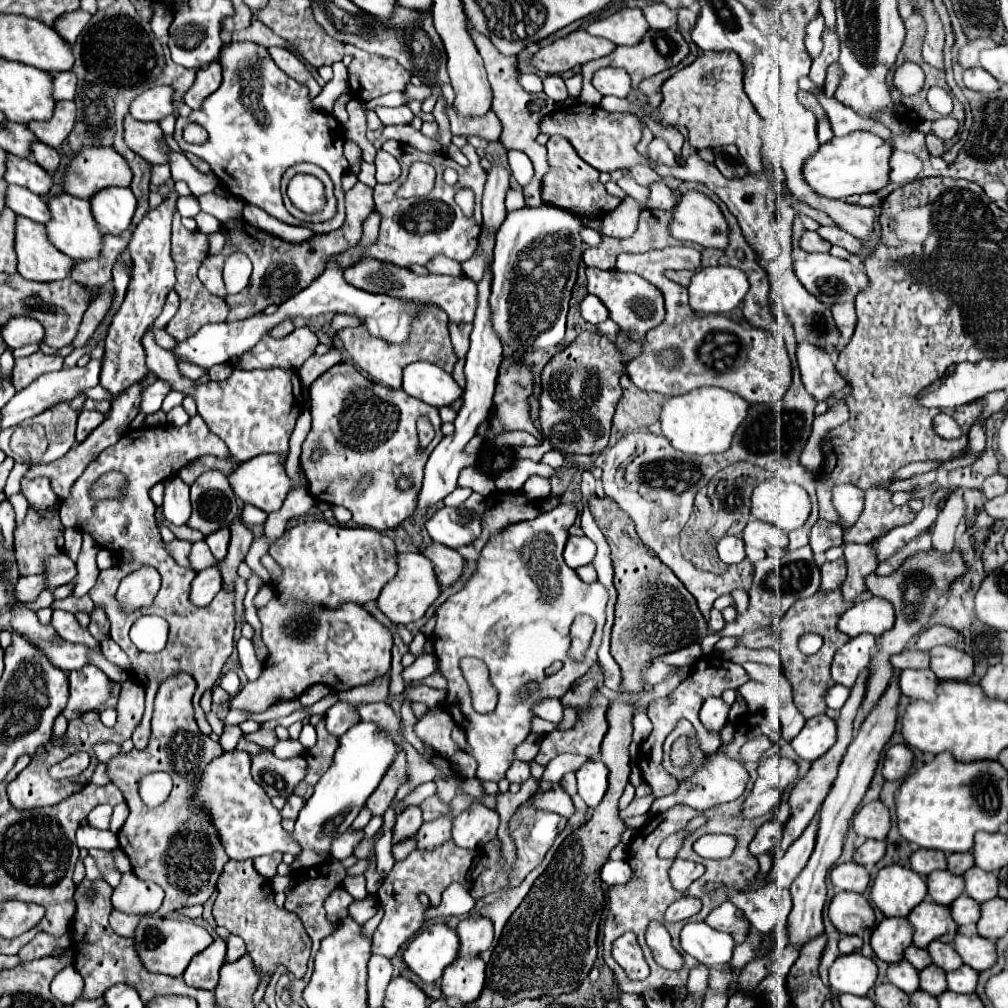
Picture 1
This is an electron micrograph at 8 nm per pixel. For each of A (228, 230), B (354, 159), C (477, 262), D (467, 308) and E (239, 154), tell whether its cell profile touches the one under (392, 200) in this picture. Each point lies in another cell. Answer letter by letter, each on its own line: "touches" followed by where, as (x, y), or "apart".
A: touches (372, 198)
B: apart
C: touches (471, 256)
D: touches (384, 262)
E: apart

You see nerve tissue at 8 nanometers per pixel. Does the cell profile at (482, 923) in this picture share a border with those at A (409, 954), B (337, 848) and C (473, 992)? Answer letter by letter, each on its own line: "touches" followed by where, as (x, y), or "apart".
A: touches (458, 940)
B: apart
C: touches (468, 955)

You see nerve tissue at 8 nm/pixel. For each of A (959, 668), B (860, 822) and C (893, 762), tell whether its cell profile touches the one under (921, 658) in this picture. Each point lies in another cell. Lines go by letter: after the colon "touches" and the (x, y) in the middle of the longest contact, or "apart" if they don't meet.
A: touches (929, 659)
B: apart
C: apart

